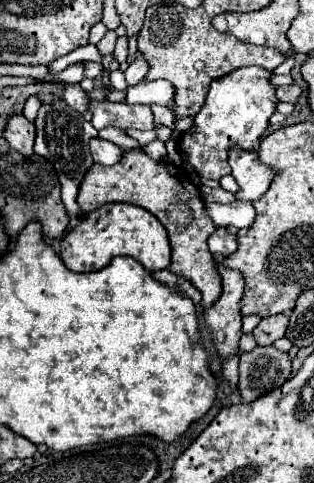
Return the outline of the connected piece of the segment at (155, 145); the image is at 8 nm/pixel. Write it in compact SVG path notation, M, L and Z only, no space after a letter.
M159 139L148 143L146 146L142 147L142 150L156 161L164 162L167 160L165 144Z

